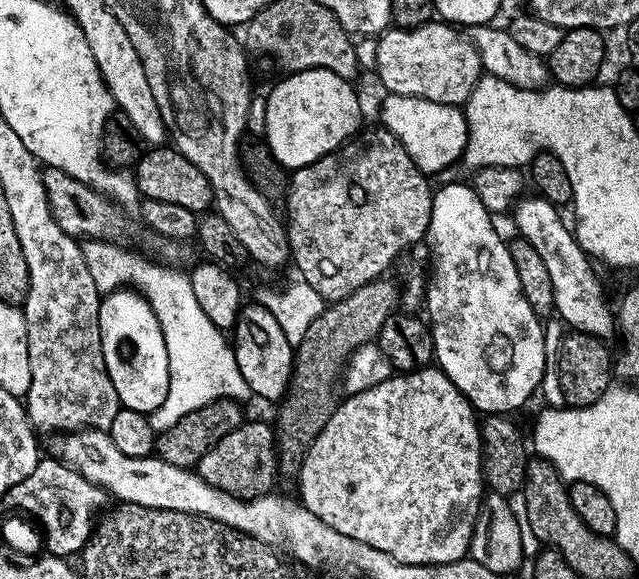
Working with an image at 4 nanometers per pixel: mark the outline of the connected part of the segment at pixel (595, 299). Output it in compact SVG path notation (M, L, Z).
M541 196L526 197L519 197L512 206L514 226L518 229L515 231L521 238L528 240L532 248L536 248L540 260L544 260L544 265L548 267L552 276L552 296L557 317L562 317L570 325L571 331L609 339L609 334L613 335L616 330L616 314L602 295L602 282L590 267L590 255L582 249L568 222L558 215L561 214L559 207Z

